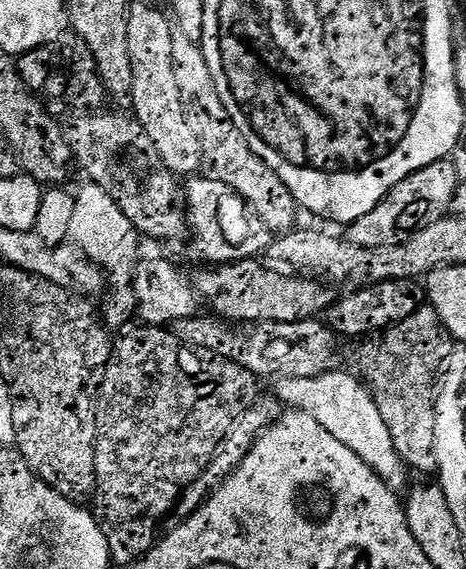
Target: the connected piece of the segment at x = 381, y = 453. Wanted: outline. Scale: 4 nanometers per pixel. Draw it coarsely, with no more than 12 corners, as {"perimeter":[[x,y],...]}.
{"perimeter":[[276,378],[275,396],[311,415],[390,489],[411,473],[365,381]]}

